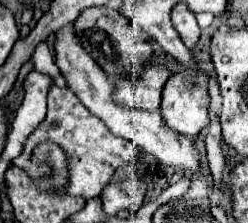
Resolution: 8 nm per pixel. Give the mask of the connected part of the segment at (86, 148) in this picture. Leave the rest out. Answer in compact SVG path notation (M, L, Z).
M57 85L51 87L49 93L49 109L47 109L47 119L43 121L43 125L27 139L27 145L21 153L23 159L27 159L27 153L31 153L31 147L35 147L39 141L57 141L71 157L73 157L73 175L75 181L71 181L69 185L69 193L71 195L81 195L85 199L97 197L101 193L101 189L109 183L111 175L131 163L133 159L141 157L141 149L135 147L133 143L115 137L113 133L109 133L109 129L103 125L103 121L99 117L95 117L93 113L89 113L85 109L85 105L77 99L77 95L71 89L59 89Z

